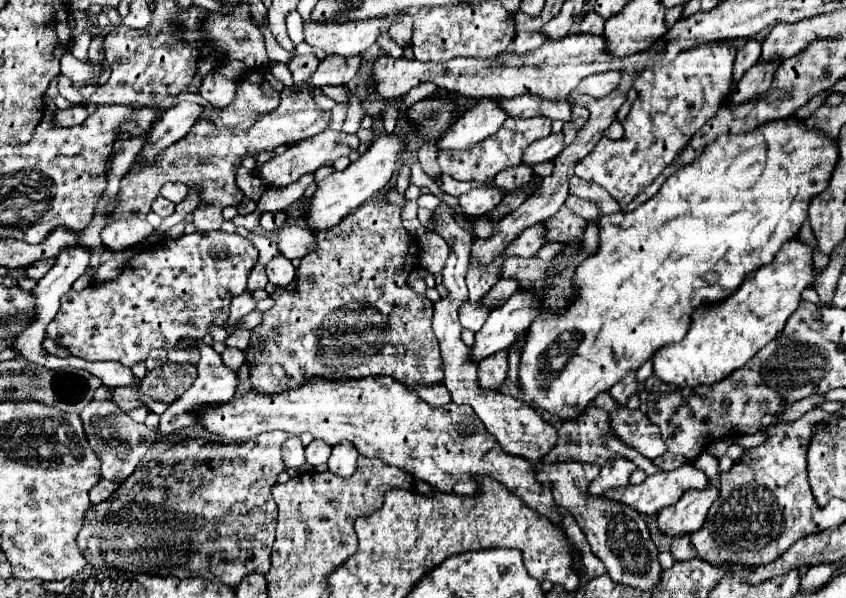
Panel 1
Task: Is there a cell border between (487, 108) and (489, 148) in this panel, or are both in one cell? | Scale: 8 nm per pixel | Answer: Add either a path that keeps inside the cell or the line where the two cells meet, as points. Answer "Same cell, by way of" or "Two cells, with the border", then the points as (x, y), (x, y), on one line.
Two cells, with the border (438, 151), (469, 151), (485, 140), (485, 138), (495, 134), (508, 117)

